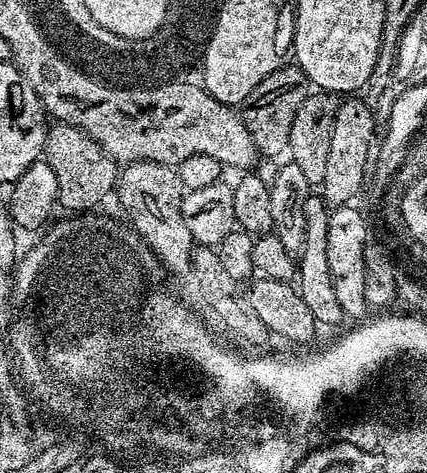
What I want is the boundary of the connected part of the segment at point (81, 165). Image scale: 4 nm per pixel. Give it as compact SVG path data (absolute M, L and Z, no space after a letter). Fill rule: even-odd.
M54 123L45 134L43 159L55 170L57 198L66 213L72 208L96 209L119 179L119 165L86 132L70 124Z

